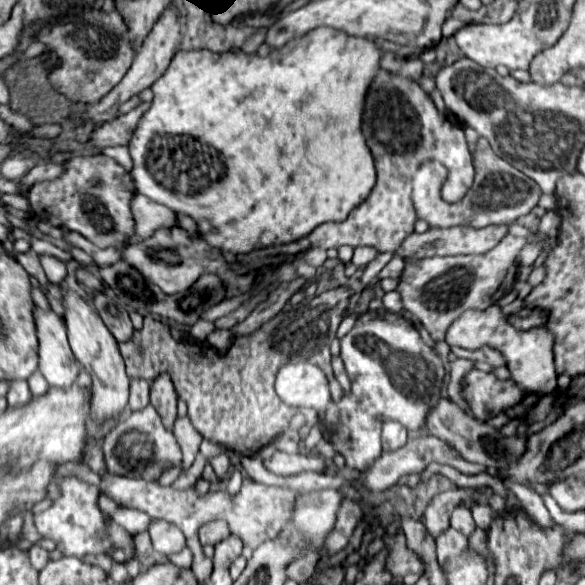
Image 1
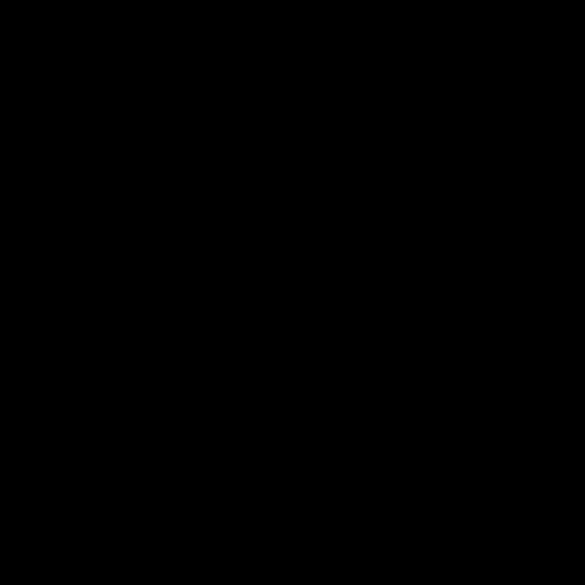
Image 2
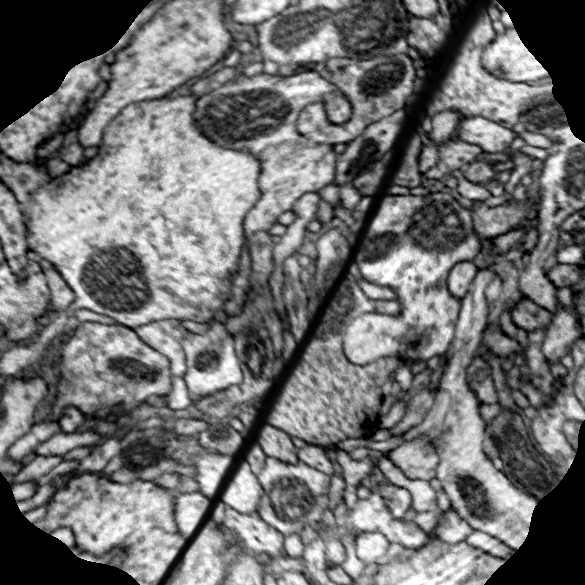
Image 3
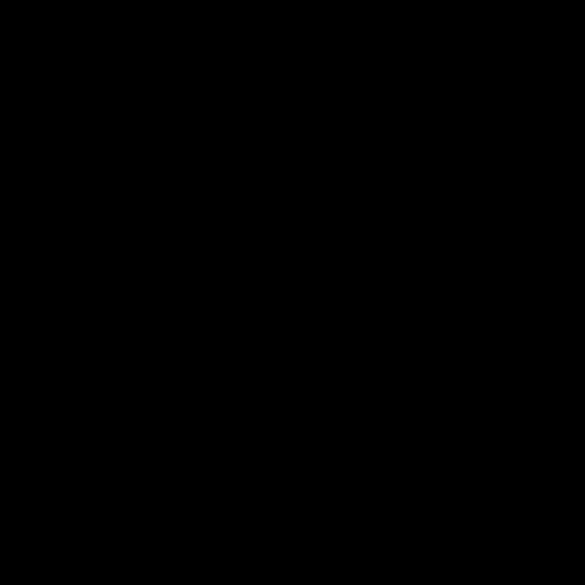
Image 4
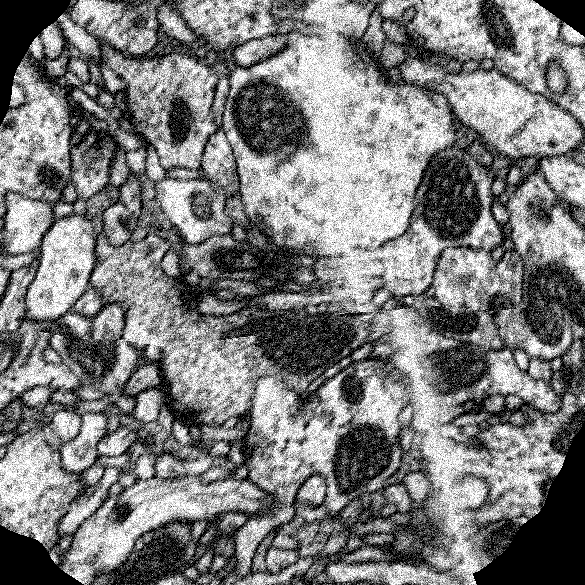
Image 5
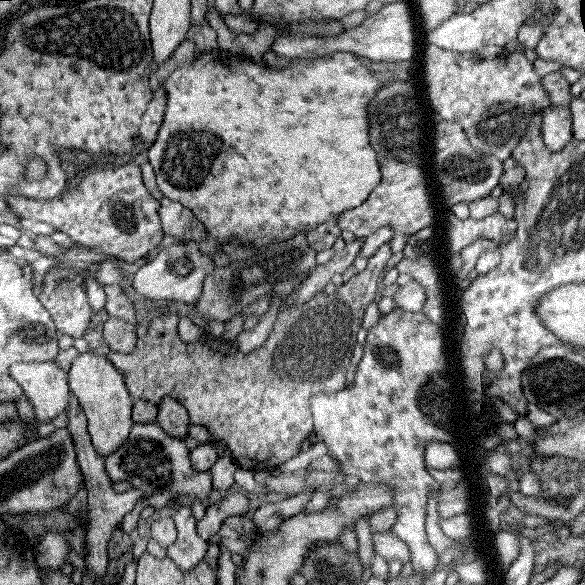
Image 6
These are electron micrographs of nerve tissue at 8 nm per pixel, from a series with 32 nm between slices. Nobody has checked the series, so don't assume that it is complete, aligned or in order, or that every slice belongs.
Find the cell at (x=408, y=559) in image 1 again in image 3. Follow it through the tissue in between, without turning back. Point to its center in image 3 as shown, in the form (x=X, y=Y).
(x=566, y=329)

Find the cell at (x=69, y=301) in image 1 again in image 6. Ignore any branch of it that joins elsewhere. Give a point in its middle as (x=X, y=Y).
(x=109, y=408)

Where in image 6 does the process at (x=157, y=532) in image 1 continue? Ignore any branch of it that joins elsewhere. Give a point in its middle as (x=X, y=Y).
(x=164, y=531)

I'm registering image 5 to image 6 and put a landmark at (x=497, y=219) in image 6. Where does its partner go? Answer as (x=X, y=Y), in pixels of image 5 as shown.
(x=548, y=390)

